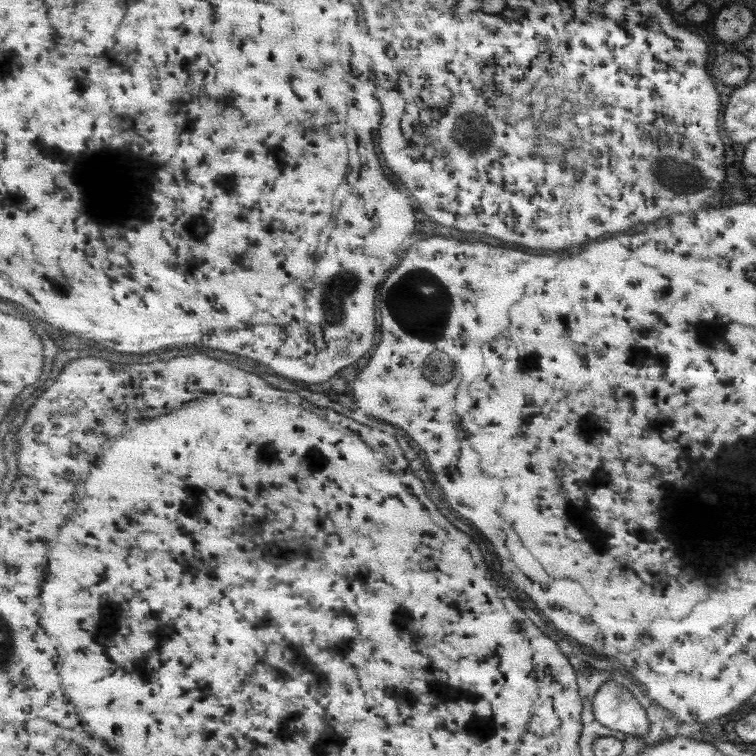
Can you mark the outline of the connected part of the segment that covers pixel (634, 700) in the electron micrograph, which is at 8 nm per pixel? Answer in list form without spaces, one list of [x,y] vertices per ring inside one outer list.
[[[605,681],[593,699],[595,718],[615,731],[643,736],[650,733],[650,720],[639,699],[617,681]]]

